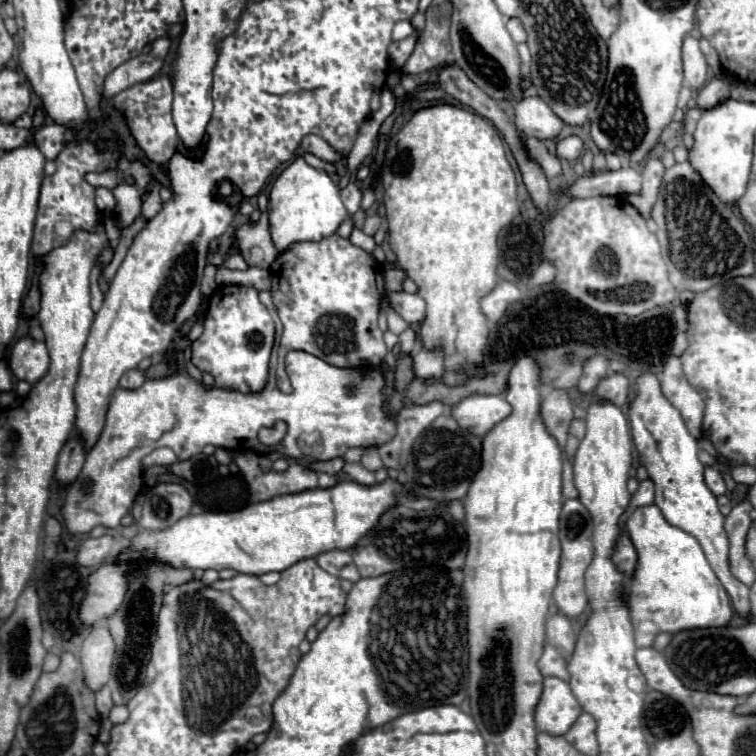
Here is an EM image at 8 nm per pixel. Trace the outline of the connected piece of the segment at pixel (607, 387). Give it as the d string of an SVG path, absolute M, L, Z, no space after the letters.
M621 373L609 375L601 381L601 387L597 387L595 395L605 395L605 399L617 403L617 407L625 407L629 395L629 381Z

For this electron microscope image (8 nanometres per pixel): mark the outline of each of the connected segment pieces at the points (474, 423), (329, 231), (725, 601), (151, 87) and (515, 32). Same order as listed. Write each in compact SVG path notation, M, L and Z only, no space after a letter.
M469 395L457 405L451 407L451 415L459 423L461 429L473 433L475 437L483 437L497 425L501 419L509 415L511 407L505 403L503 395Z
M297 157L277 177L269 193L269 203L271 203L269 229L277 251L285 251L299 241L321 241L333 235L347 217L345 205L339 195L339 187L329 179L325 171L313 169L301 157Z
M657 505L637 507L625 527L639 555L635 575L629 583L629 609L633 611L635 607L635 619L631 617L631 623L635 625L635 645L637 647L649 647L655 635L663 631L673 633L673 631L693 629L693 627L725 627L731 623L735 615L731 597L721 585L721 581L717 579L717 575L713 573L711 565L707 563L703 555L699 541L693 535L669 525Z
M157 75L149 81L141 81L129 89L117 93L111 101L117 109L123 109L125 125L129 127L131 135L135 137L137 147L143 149L147 159L153 163L167 163L179 145L179 135L177 135L173 115L171 115L171 103L173 103L171 77L169 75Z
M509 19L509 23L507 23L507 29L509 29L509 33L513 35L513 41L515 41L515 43L523 43L523 41L527 39L527 35L525 35L525 29L521 27L519 19Z

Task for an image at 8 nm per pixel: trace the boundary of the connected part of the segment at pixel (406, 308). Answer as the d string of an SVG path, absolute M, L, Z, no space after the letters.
M387 293L391 299L393 309L411 325L417 325L425 319L425 301L419 295L411 295L411 293Z

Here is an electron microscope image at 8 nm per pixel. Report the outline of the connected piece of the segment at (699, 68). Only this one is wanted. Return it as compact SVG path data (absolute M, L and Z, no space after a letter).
M687 37L683 43L683 67L685 67L685 85L691 89L701 89L707 81L709 65L695 37Z

